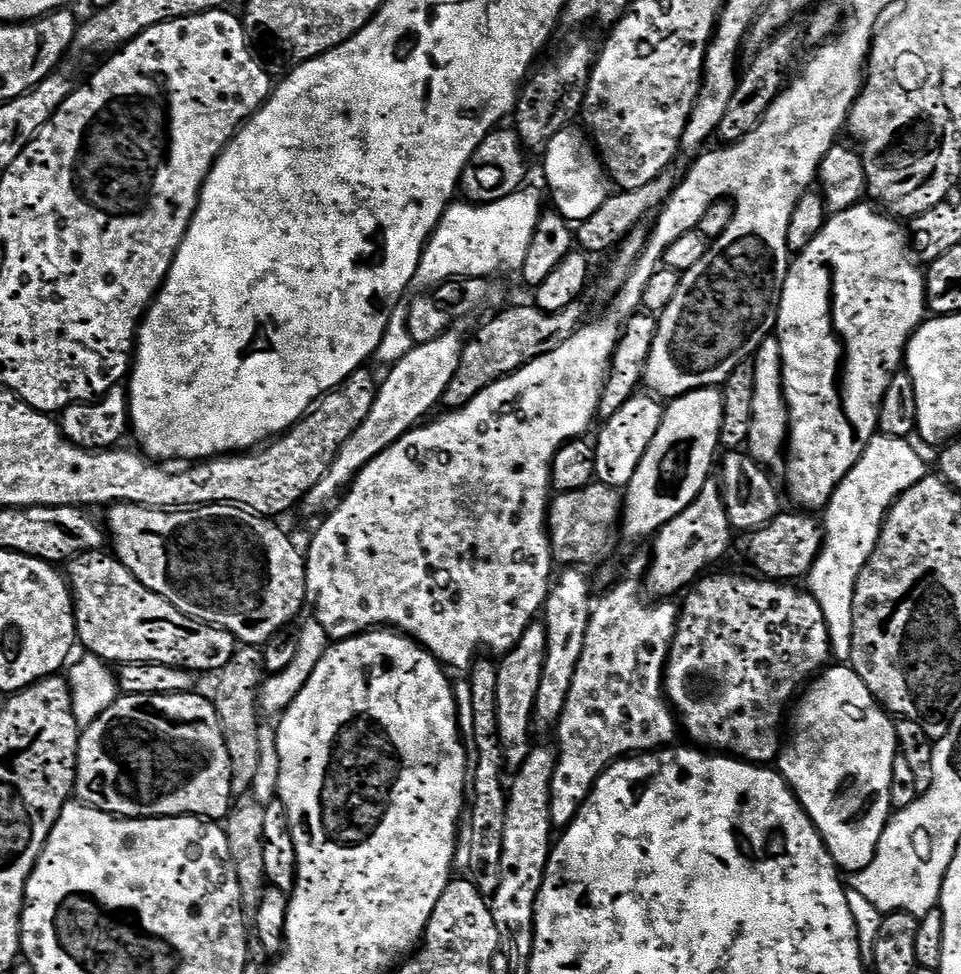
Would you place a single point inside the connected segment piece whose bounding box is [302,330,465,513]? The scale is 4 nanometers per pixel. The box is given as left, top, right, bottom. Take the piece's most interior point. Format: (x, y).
(417, 382)

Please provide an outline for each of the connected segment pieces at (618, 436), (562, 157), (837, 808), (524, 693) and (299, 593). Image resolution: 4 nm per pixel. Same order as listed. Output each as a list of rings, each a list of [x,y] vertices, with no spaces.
[[[637,394],[614,414],[614,418],[603,421],[599,426],[600,433],[594,439],[594,470],[596,480],[611,488],[627,489],[634,478],[634,470],[638,470],[638,462],[642,462],[642,454],[650,450],[650,442],[654,442],[654,434],[658,434],[658,426],[662,426],[665,405],[655,395]]]
[[[569,126],[551,138],[549,148],[542,155],[544,180],[552,191],[555,211],[569,222],[590,218],[610,195],[610,181],[591,139],[579,127]]]
[[[829,666],[823,669],[822,675],[803,689],[795,705],[796,713],[794,708],[790,716],[792,733],[789,736],[787,733],[783,741],[778,757],[778,771],[814,822],[837,868],[851,874],[870,866],[878,850],[881,827],[893,815],[890,778],[894,778],[898,745],[893,717],[873,698],[866,682],[862,682],[862,678],[858,678],[850,666],[836,667],[840,668]]]
[[[533,622],[522,638],[518,638],[516,645],[503,653],[497,670],[497,730],[505,761],[512,766],[519,766],[534,747],[532,715],[538,698],[538,685],[542,683],[542,666],[546,666],[546,630],[543,623]]]
[[[113,504],[107,509],[108,524],[106,520],[106,532],[110,537],[110,548],[116,559],[146,586],[146,590],[154,590],[170,606],[182,610],[190,618],[202,621],[203,624],[209,624],[215,628],[226,630],[234,634],[234,638],[244,646],[262,646],[267,640],[276,636],[279,632],[285,631],[289,627],[288,623],[299,614],[303,608],[306,608],[308,591],[306,590],[306,556],[303,551],[296,549],[296,544],[279,528],[275,519],[267,516],[260,516],[256,512],[250,512],[246,508],[240,508],[236,504],[202,504],[199,508],[185,508],[183,510],[165,510],[162,508],[147,508],[145,504]]]

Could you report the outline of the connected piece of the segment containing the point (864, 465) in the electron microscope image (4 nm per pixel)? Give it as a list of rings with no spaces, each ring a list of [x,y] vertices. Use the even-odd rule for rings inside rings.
[[[877,434],[866,446],[862,458],[858,458],[850,474],[842,478],[828,507],[822,512],[824,545],[814,566],[808,571],[806,588],[818,606],[822,606],[832,654],[840,662],[852,659],[854,590],[858,574],[862,574],[866,562],[870,562],[870,554],[874,554],[874,546],[892,503],[926,474],[923,458],[910,445],[908,440]]]

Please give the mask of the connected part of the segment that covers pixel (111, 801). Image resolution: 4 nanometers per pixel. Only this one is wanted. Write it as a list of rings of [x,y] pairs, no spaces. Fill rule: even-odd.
[[[195,691],[183,692],[182,694],[162,694],[161,696],[117,695],[116,700],[110,706],[110,710],[102,713],[86,730],[87,735],[96,737],[89,744],[87,741],[86,747],[80,747],[76,755],[75,799],[81,800],[84,804],[94,802],[97,808],[110,810],[112,815],[121,816],[124,820],[145,820],[146,818],[158,818],[159,816],[199,816],[201,820],[223,821],[234,803],[230,750],[226,750],[226,738],[216,713],[215,703],[209,697],[207,700],[204,696],[196,695]]]

